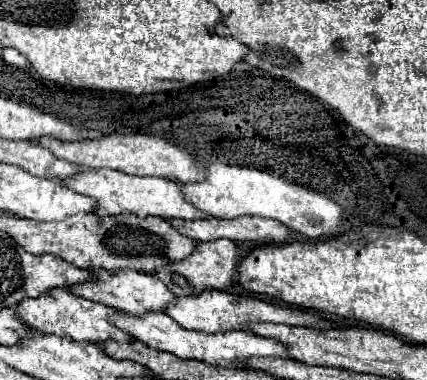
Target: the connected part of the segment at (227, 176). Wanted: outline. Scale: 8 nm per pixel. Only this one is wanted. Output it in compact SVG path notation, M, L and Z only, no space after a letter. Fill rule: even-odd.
M208 164L208 180L196 186L182 186L186 198L200 210L216 218L238 218L238 216L262 216L286 224L308 238L332 238L342 232L344 212L342 206L318 192L290 184L262 170L238 168L226 164Z

